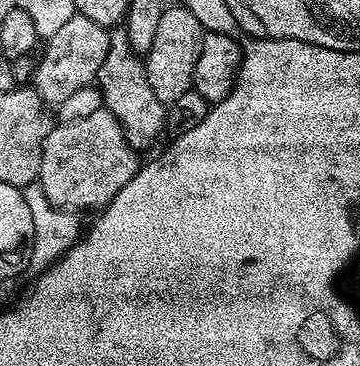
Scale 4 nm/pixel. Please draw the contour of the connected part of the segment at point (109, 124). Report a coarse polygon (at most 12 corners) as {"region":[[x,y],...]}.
{"region":[[103,109],[59,122],[37,182],[54,207],[105,209],[139,152]]}

